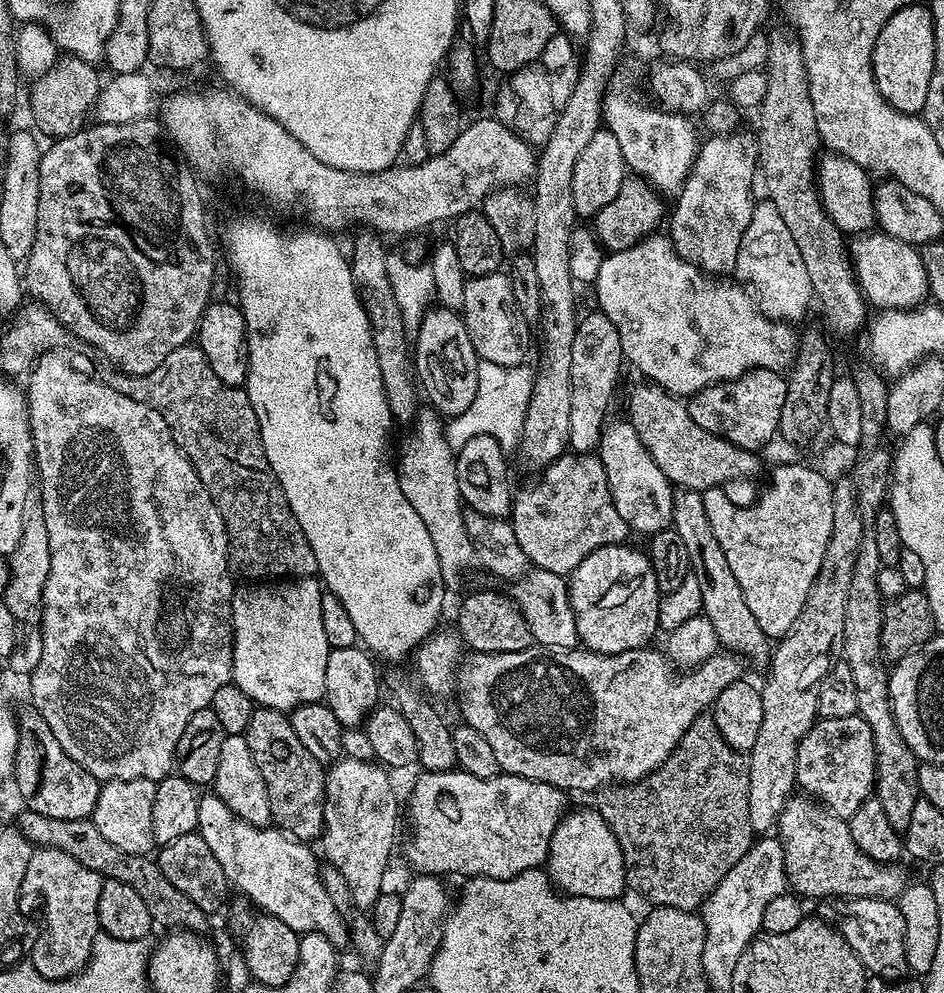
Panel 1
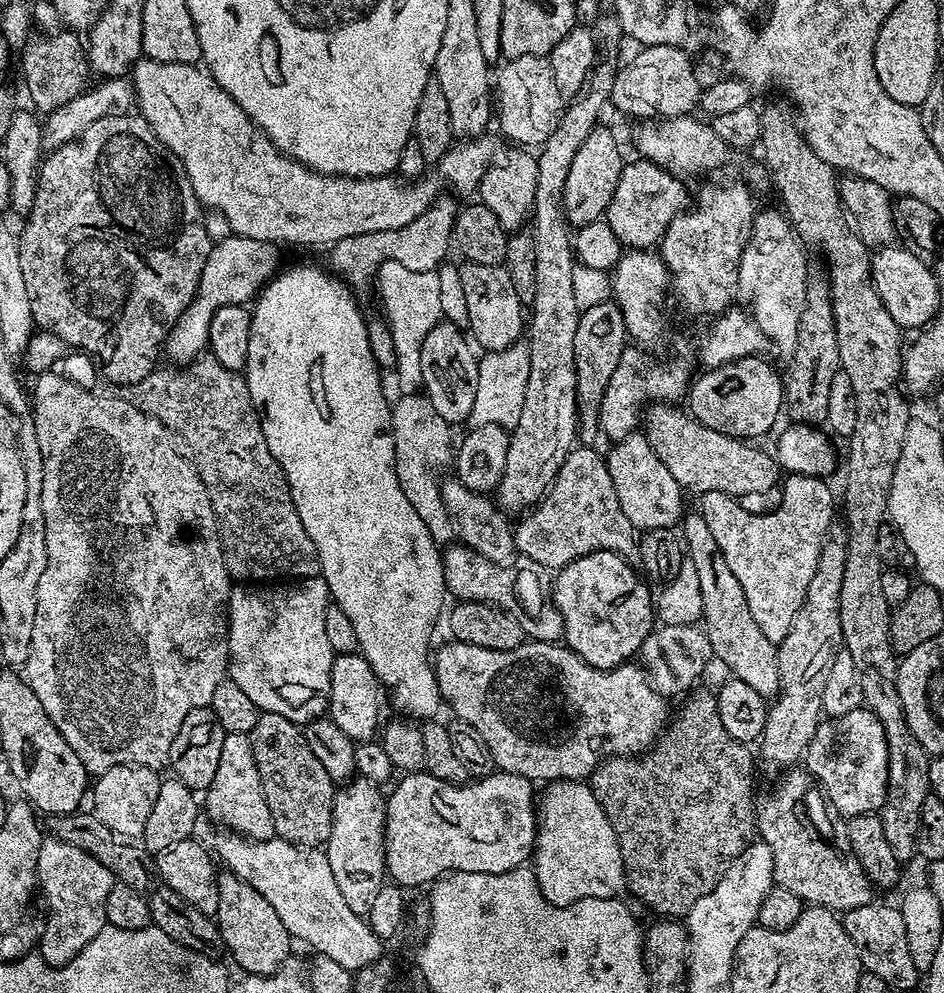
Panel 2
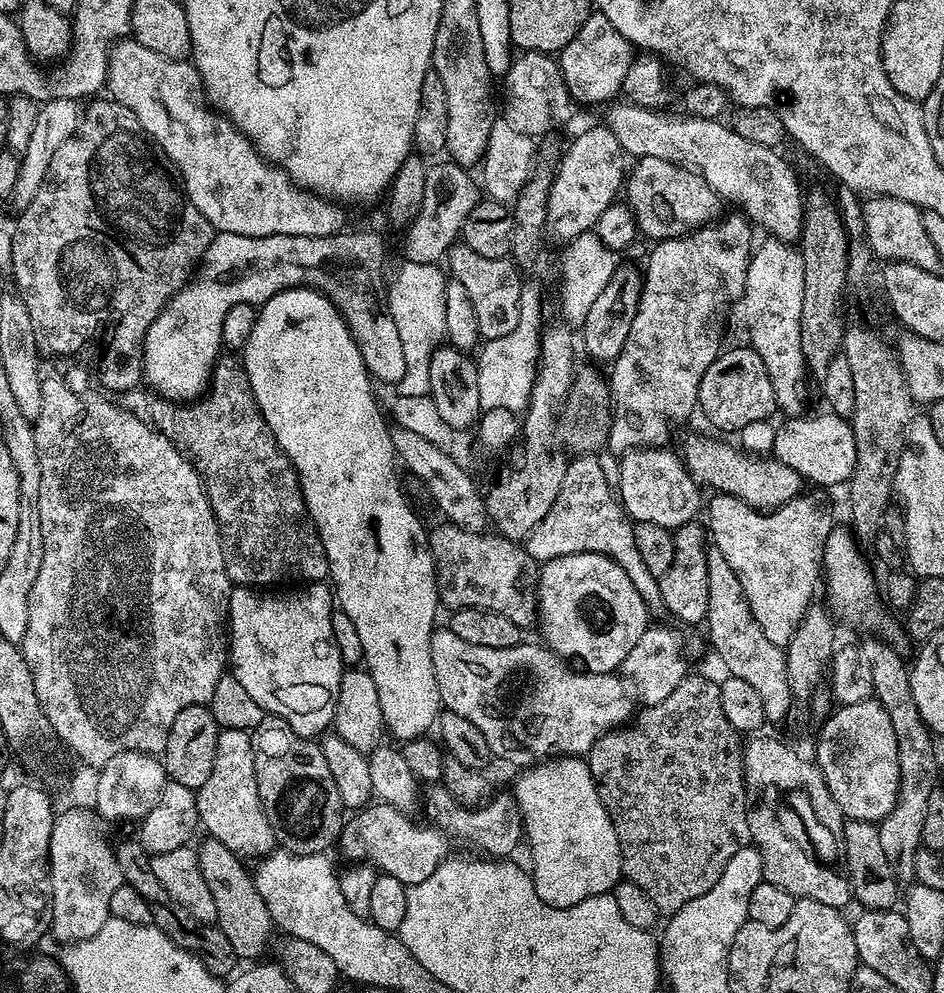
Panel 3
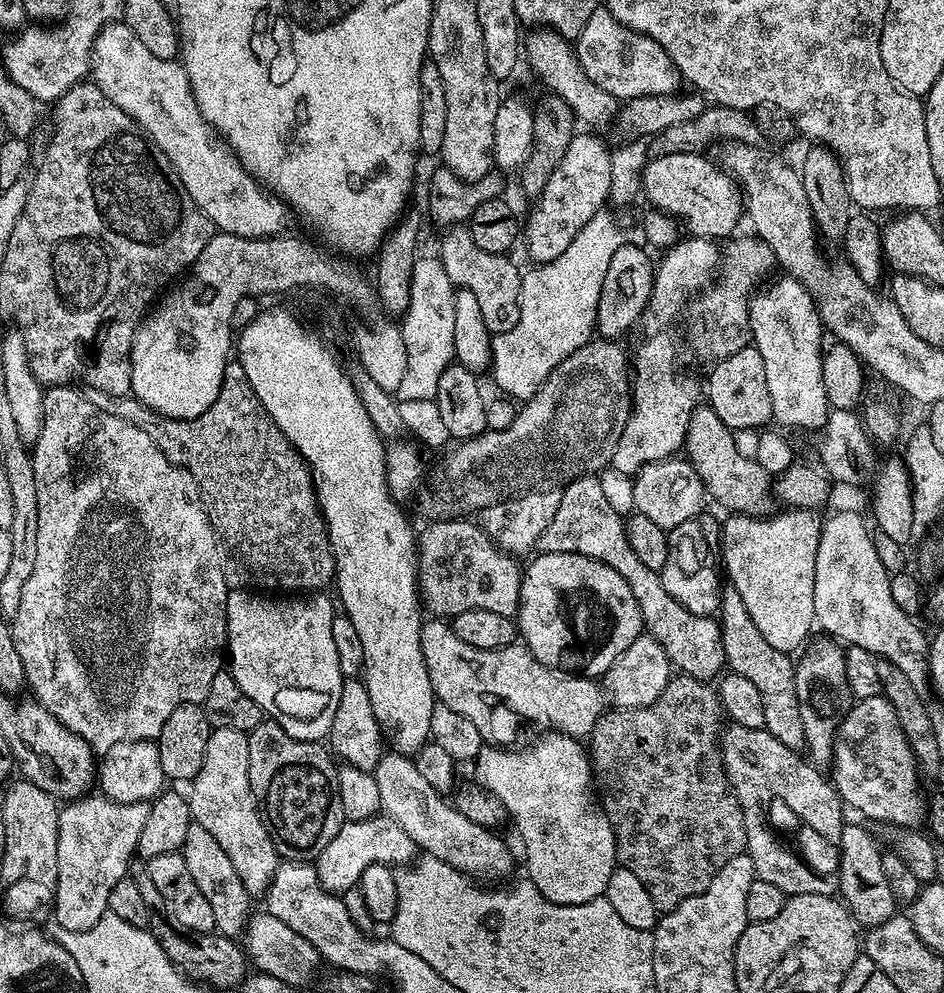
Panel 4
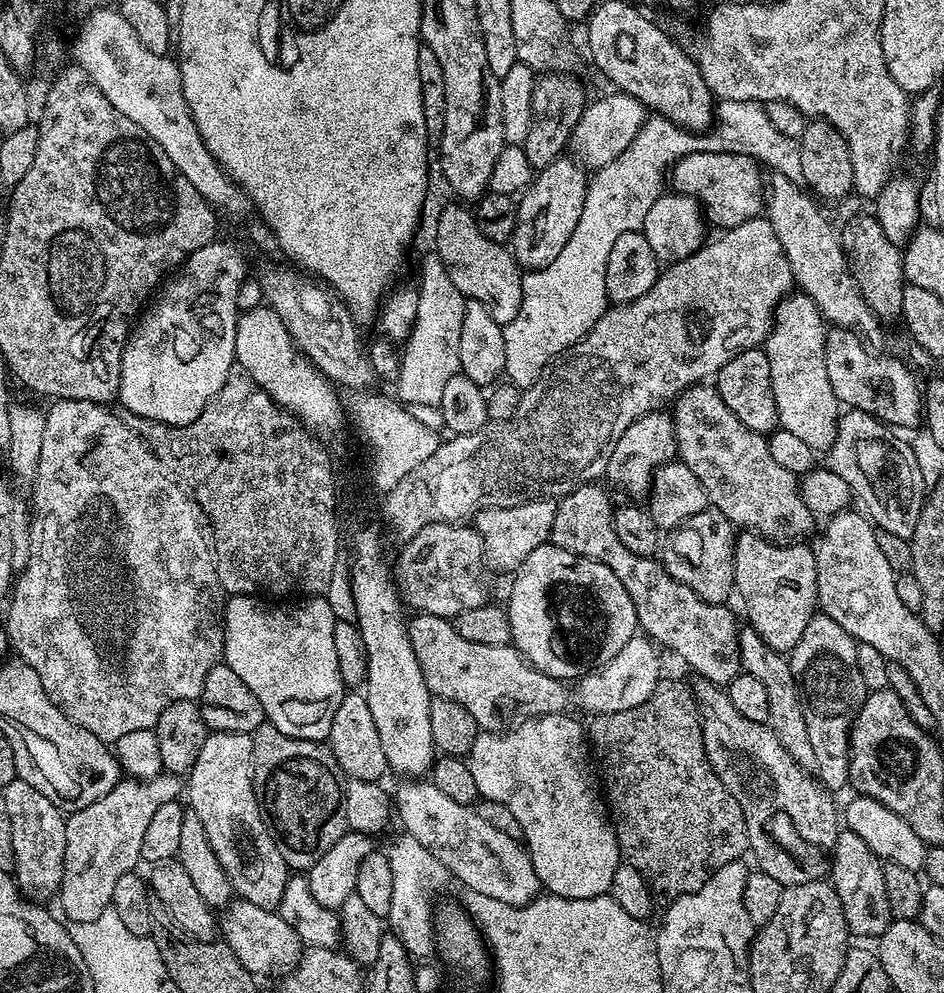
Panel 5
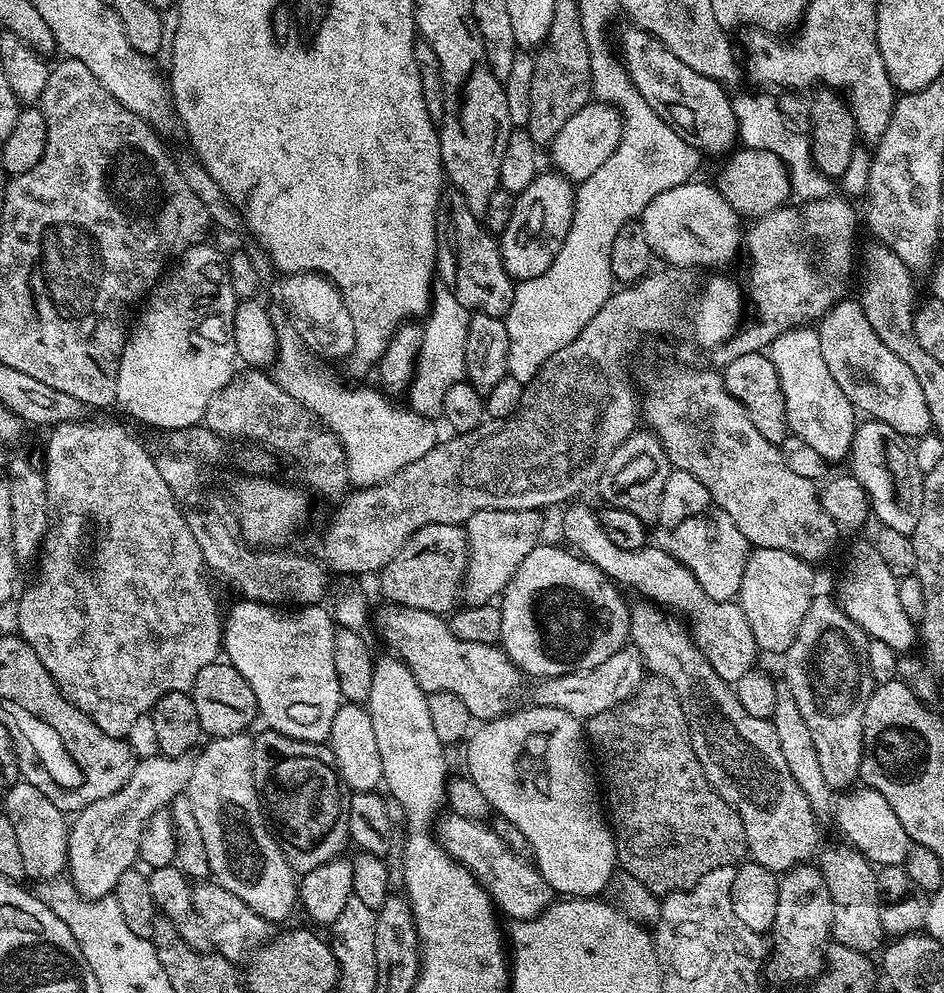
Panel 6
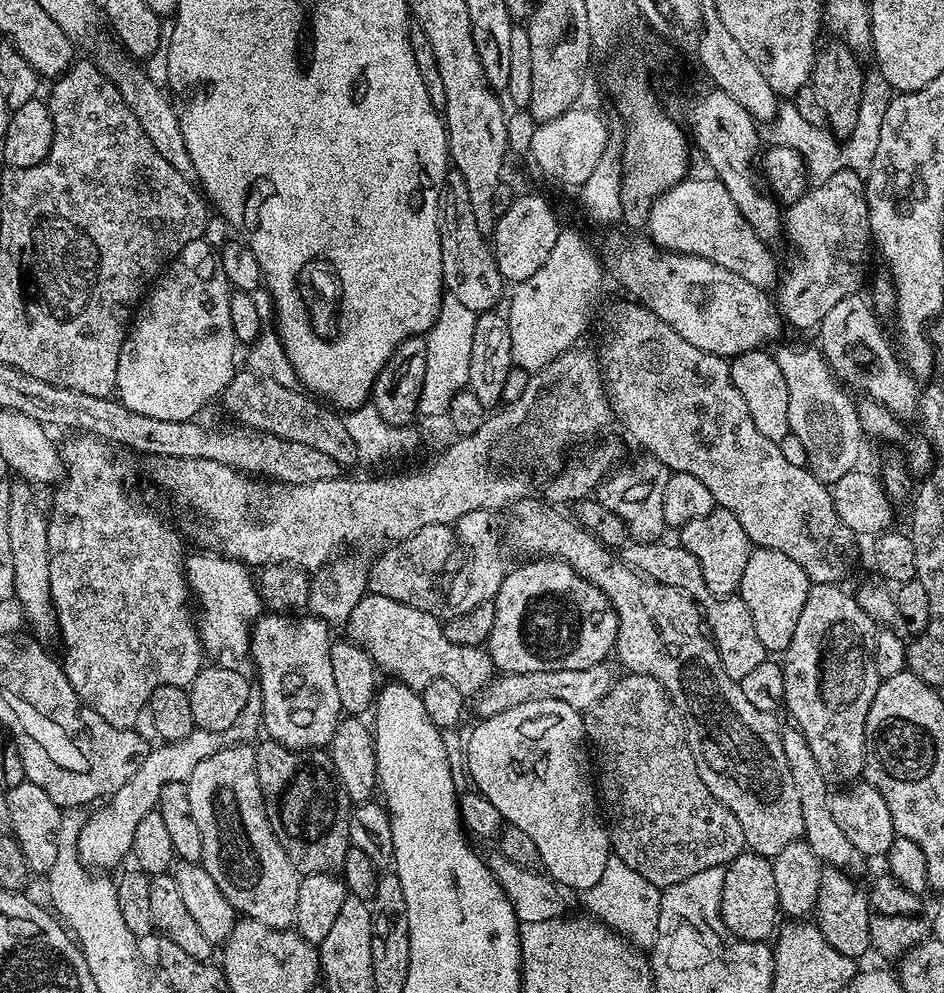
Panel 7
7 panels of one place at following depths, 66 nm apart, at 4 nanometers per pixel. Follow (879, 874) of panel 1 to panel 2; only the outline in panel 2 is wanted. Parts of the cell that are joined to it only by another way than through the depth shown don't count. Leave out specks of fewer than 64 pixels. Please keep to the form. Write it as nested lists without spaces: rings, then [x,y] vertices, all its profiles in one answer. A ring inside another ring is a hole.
[[[792,770],[792,780],[788,780],[788,784],[780,784],[784,792],[780,792],[780,796],[765,795],[764,805],[759,805],[756,814],[759,839],[764,840],[774,854],[775,883],[790,890],[790,894],[798,894],[805,905],[830,908],[837,914],[866,906],[873,899],[873,885],[868,883],[868,876],[856,856],[852,860],[836,856],[836,852],[832,852],[832,848],[828,848],[828,844],[824,844],[824,840],[812,832],[812,824],[804,820],[800,796],[796,796],[800,780],[804,780],[804,770]]]

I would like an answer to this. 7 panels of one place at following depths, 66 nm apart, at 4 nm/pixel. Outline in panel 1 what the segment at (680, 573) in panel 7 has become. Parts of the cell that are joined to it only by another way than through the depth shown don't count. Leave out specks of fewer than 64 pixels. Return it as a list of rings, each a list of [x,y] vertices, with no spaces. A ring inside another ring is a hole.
[[[571,450],[565,451],[564,455],[543,469],[541,476],[544,477],[537,484],[532,484],[521,492],[519,489],[515,493],[510,513],[514,538],[518,538],[518,546],[522,546],[529,565],[567,577],[588,553],[602,546],[625,543],[629,539],[630,530],[626,526],[626,521],[618,515],[618,509],[614,507],[614,498],[606,482],[606,470],[599,455],[577,455]]]

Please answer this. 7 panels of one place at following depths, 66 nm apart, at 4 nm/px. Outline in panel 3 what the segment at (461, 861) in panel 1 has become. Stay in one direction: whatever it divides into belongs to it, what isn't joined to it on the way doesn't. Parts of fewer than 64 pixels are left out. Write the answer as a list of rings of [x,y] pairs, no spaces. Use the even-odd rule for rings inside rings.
[[[441,786],[429,788],[432,789],[428,792],[428,816],[441,829],[411,820],[407,811],[394,805],[373,803],[357,814],[349,815],[340,830],[338,848],[344,851],[348,862],[371,862],[383,875],[393,876],[398,878],[398,882],[411,886],[426,882],[426,878],[430,878],[430,874],[434,874],[434,870],[449,855],[448,836],[469,840],[480,851],[477,853],[492,858],[511,857],[511,852],[519,844],[521,847],[525,839],[524,820],[520,817],[515,795],[493,795],[479,807],[468,807],[459,804]]]

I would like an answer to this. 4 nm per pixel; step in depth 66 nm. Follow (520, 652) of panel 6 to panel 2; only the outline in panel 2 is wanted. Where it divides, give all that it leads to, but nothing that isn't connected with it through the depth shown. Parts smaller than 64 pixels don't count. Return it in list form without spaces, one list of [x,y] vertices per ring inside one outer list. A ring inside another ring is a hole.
[[[588,552],[559,569],[552,601],[562,614],[563,643],[595,668],[616,668],[631,661],[654,627],[654,596],[647,586],[645,577],[617,552]]]

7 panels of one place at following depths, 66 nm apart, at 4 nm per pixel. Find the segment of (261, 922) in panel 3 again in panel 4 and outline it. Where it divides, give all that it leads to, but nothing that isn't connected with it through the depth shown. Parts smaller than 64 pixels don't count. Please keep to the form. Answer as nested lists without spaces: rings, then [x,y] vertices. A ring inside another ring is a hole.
[[[194,822],[190,826],[190,830],[186,830],[186,842],[182,851],[186,858],[186,866],[193,875],[198,890],[202,890],[206,902],[210,902],[216,931],[222,936],[243,937],[244,929],[248,927],[249,919],[254,912],[254,907],[252,908],[254,897],[242,884],[242,878],[238,878],[238,873],[234,870],[230,858],[227,857],[226,850],[222,850],[222,846],[218,846],[214,834],[210,834],[210,830],[206,830],[206,826]]]

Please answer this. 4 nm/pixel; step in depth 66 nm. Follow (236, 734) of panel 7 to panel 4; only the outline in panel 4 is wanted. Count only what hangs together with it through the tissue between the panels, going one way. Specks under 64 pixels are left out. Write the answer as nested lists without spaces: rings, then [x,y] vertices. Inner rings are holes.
[[[103,794],[85,795],[60,808],[58,818],[58,882],[54,920],[68,934],[90,930],[104,917],[110,890],[129,875],[128,863],[146,827],[149,805],[119,804]]]

